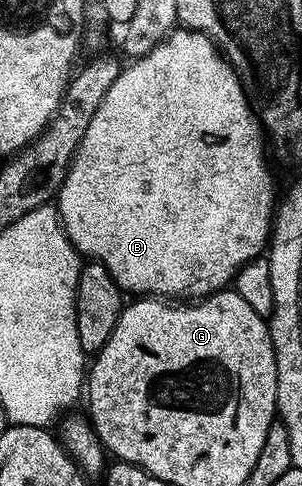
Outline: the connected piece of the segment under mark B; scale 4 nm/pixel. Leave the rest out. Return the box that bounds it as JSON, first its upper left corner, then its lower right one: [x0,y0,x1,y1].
[55,26,279,298]

